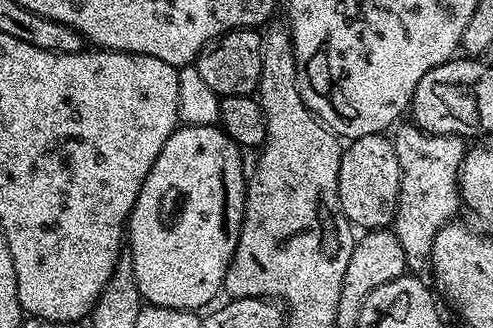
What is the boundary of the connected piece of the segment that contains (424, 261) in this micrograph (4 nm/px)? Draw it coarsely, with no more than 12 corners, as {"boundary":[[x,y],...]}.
{"boundary":[[424,126],[391,135],[401,170],[391,229],[406,268],[430,266],[458,218],[467,143]]}

